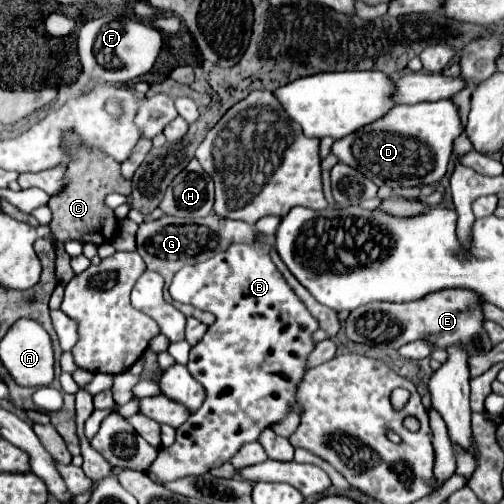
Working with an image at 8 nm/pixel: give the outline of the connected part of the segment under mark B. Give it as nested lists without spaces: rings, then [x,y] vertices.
[[[260,236],[260,242],[252,246],[230,246],[226,252],[220,252],[208,262],[180,268],[170,284],[170,294],[174,300],[212,312],[216,316],[216,322],[190,350],[188,360],[190,374],[206,388],[206,400],[176,430],[176,442],[168,448],[158,448],[158,458],[146,470],[146,474],[154,476],[162,484],[186,476],[200,476],[212,468],[222,466],[232,458],[232,454],[236,454],[242,444],[254,442],[264,428],[282,420],[290,408],[296,408],[296,412],[300,414],[300,406],[296,406],[294,398],[296,382],[300,382],[300,378],[304,376],[304,358],[314,346],[314,340],[310,336],[318,326],[312,314],[308,314],[306,306],[296,298],[296,294],[292,294],[292,288],[286,284],[286,280],[270,260],[270,244],[272,242],[266,236]]]

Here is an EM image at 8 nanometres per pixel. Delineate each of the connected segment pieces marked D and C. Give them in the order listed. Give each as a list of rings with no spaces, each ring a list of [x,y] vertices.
[[[450,100],[418,102],[418,104],[396,104],[388,114],[376,122],[348,134],[344,140],[332,144],[332,154],[362,174],[366,174],[378,186],[388,184],[392,188],[436,184],[450,162],[452,142],[460,136],[462,126],[458,110]]]
[[[86,152],[86,154],[76,154],[74,162],[66,168],[66,172],[68,172],[66,186],[48,200],[48,206],[52,210],[52,220],[48,224],[50,234],[56,236],[56,242],[78,240],[82,244],[92,242],[96,246],[110,242],[118,230],[118,220],[114,212],[106,208],[104,198],[110,192],[130,194],[130,182],[122,178],[120,164],[106,154]]]

